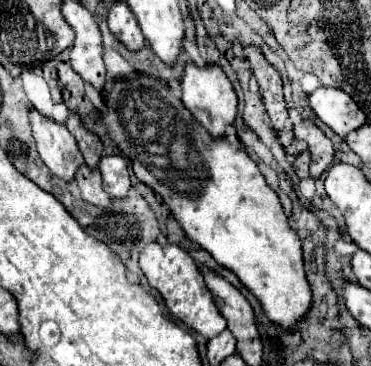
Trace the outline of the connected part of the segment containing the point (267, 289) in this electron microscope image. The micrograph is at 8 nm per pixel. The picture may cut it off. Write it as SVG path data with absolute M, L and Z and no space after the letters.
M187 64L181 82L183 102L177 96L171 96L161 80L153 80L143 74L135 80L113 80L113 86L105 92L107 112L101 114L101 122L121 152L133 160L135 176L161 194L189 240L207 250L221 266L235 272L241 284L261 302L263 312L273 324L293 332L311 308L311 288L303 268L301 240L297 232L289 228L279 196L265 182L259 166L251 160L251 156L237 150L227 138L223 138L225 128L233 126L237 116L237 94L225 72L215 64L205 68Z

